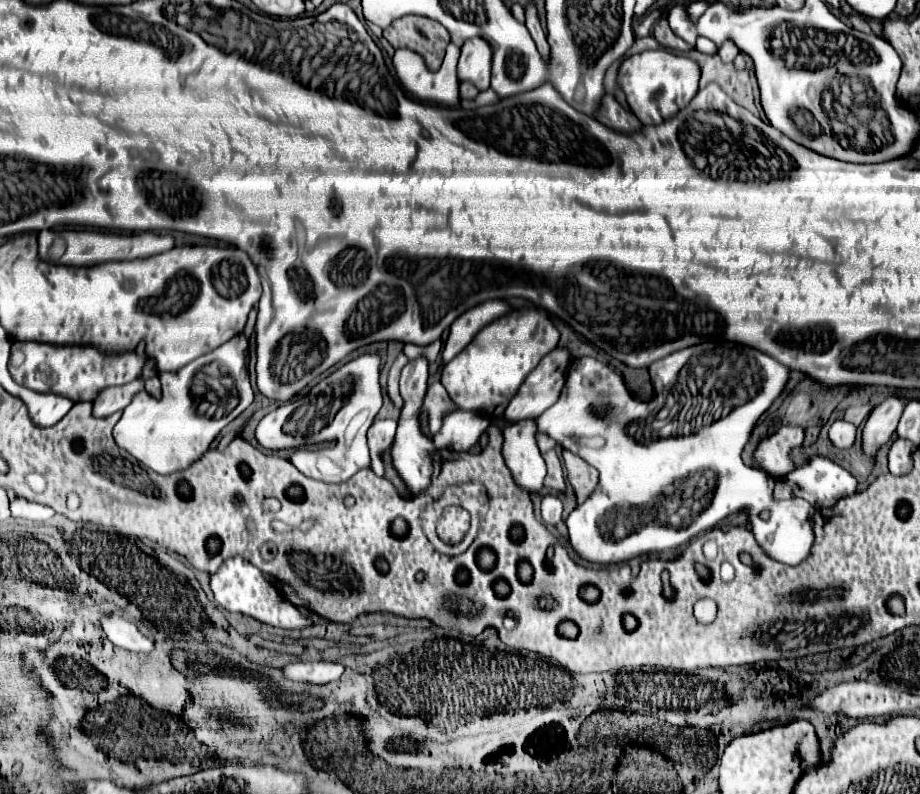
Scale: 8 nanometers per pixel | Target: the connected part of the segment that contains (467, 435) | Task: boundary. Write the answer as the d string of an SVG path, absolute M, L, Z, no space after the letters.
M457 409L444 416L441 430L433 436L436 449L468 451L478 443L477 438L490 427L490 417L473 411Z

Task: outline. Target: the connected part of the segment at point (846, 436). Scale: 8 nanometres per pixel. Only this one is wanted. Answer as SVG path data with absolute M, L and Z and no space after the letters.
M834 421L830 427L830 441L840 447L840 449L848 449L852 447L856 439L856 425L848 423L848 421Z

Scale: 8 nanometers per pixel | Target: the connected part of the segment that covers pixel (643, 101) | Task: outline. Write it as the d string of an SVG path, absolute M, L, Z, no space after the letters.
M666 49L644 51L628 57L622 61L618 73L618 85L626 95L626 103L644 125L660 125L662 121L674 117L674 113L682 111L696 95L698 79L700 67L694 59L674 55Z

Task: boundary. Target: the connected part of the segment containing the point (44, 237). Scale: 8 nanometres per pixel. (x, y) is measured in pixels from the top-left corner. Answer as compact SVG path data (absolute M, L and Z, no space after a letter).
M46 229L46 231L38 233L38 255L42 259L48 259L48 249L52 245L52 241L54 241L54 231Z

